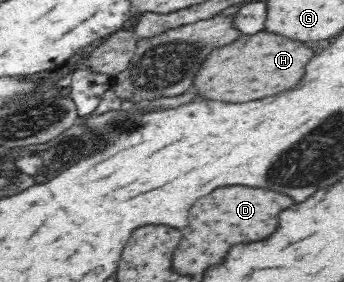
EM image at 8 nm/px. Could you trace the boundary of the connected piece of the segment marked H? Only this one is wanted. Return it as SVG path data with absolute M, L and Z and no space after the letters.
M262 31L256 35L244 35L238 41L220 47L218 51L214 51L214 55L206 59L204 67L198 73L196 87L200 95L208 99L230 103L270 97L298 85L304 79L306 67L314 59L314 55L316 51L308 43L288 39L276 33Z

